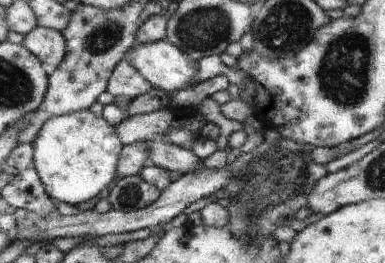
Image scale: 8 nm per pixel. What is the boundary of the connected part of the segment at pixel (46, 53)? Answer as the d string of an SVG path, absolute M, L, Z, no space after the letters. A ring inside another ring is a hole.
M39 26L24 40L23 45L43 63L59 67L68 56L68 40L63 32Z

